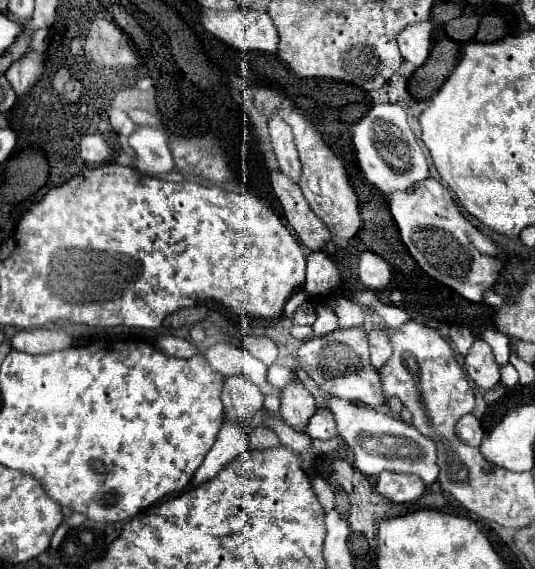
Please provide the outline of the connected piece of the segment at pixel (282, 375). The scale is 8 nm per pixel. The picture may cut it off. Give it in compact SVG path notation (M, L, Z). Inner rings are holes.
M273 364L269 368L269 374L267 374L269 382L275 386L275 388L285 388L287 384L291 384L293 380L297 380L297 372L293 368L285 368L285 366L279 366L279 364Z

